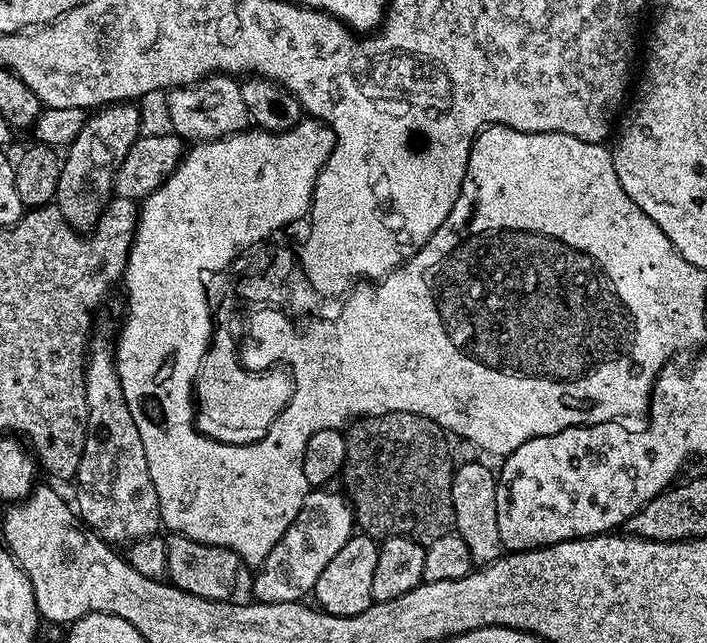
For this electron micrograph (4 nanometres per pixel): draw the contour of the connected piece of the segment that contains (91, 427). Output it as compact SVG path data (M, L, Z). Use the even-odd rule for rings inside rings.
M91 337L86 349L84 389L88 425L82 458L74 477L75 511L91 531L113 546L127 546L133 540L155 536L162 528L160 499L150 482L150 470L146 466L142 438L138 438L138 426L134 426L130 406L126 406L126 398L122 394L111 339Z

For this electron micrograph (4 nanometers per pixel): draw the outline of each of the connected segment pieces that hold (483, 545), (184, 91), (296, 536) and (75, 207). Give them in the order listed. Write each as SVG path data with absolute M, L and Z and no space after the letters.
M472 460L469 464L464 464L455 469L452 474L452 501L454 502L454 518L456 519L455 535L462 538L462 542L466 542L466 546L470 546L470 554L472 555L472 563L476 566L491 564L494 560L499 560L505 555L506 549L502 542L502 534L498 534L498 506L496 505L496 478L497 473L492 472L484 464Z
M213 74L196 84L171 89L167 93L171 131L185 142L223 140L226 136L245 131L249 127L250 117L240 85L241 81L231 75Z
M312 490L304 500L302 510L294 518L294 522L282 534L282 538L266 554L266 558L261 560L255 569L256 581L252 584L252 592L257 601L261 604L273 604L274 602L300 602L305 599L304 595L311 593L315 589L318 577L322 570L326 570L326 565L333 560L334 554L346 546L346 542L354 535L354 513L352 505L343 495L341 497L332 490Z
M121 102L93 111L85 119L82 130L76 135L74 142L68 145L60 166L54 204L59 208L62 218L70 222L72 228L77 230L95 228L100 215L104 213L104 208L112 199L116 168L119 167L122 158L126 158L130 146L136 143L137 136L142 132L140 112L136 107L135 103Z

